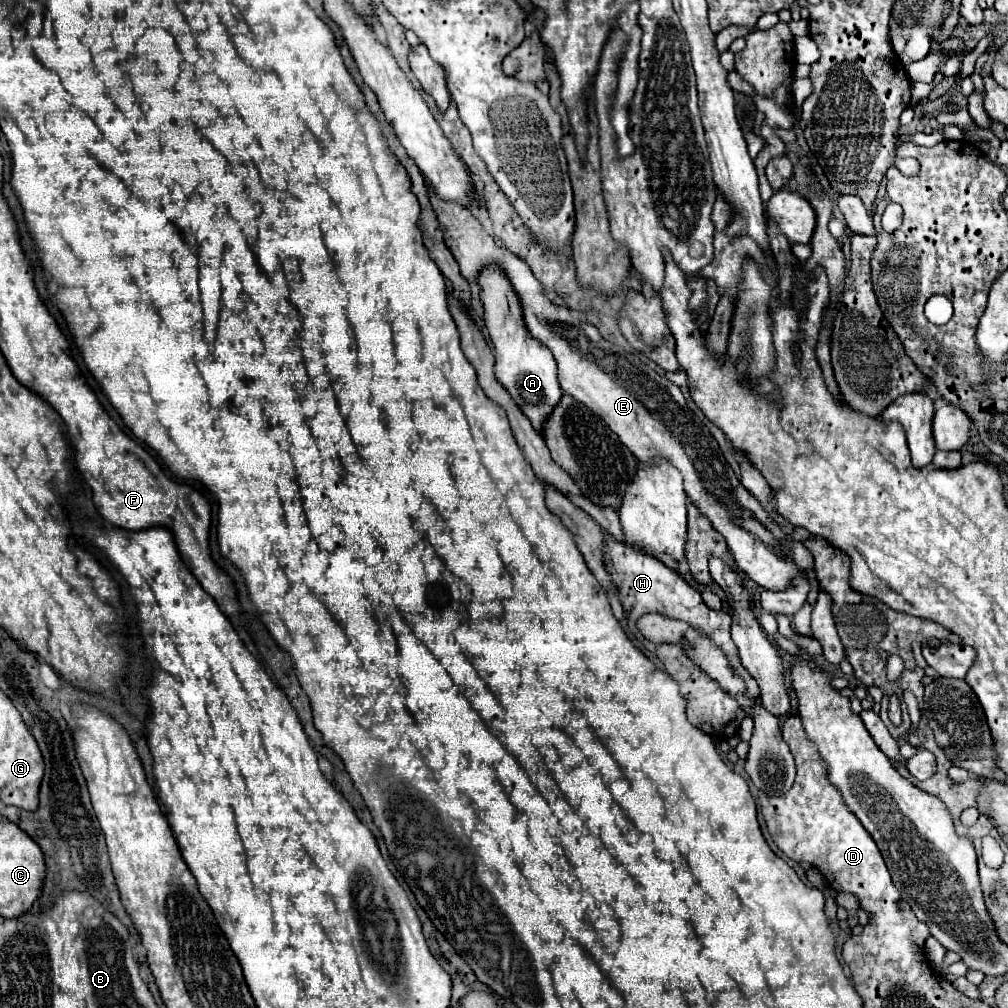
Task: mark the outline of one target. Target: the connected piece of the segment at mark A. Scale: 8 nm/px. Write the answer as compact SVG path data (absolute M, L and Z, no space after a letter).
M487 268L479 276L481 286L481 302L485 308L485 326L495 344L495 378L503 384L503 388L511 394L519 410L531 420L531 426L543 434L543 426L549 420L551 412L559 404L563 390L557 384L557 366L553 362L553 354L535 342L523 324L519 298L509 286L509 280L503 276L499 268Z

